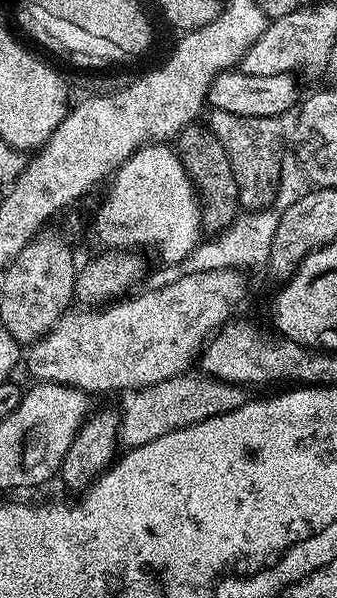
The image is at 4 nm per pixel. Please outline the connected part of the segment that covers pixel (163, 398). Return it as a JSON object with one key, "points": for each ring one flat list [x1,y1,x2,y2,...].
{"points":[[184,372,176,378,161,380,152,386,128,390,122,395,121,421,119,423,120,447,130,448,149,444,157,436,165,436,177,428,185,428,215,414,224,414,249,401,248,391,232,382,222,382,202,372]]}

